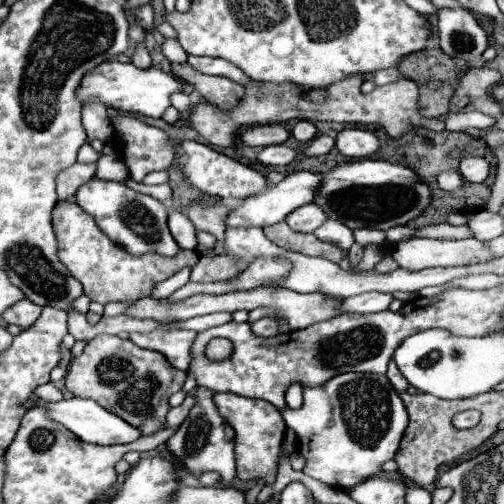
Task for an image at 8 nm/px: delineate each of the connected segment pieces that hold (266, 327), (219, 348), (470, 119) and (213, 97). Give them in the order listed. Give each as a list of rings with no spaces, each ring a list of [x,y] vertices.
[[[263,318],[257,322],[251,322],[251,332],[255,332],[255,336],[261,336],[261,338],[271,338],[271,336],[277,336],[277,324],[271,318]]]
[[[225,338],[211,340],[207,350],[209,350],[209,358],[211,360],[225,360],[233,352],[233,344],[229,340],[225,340]]]
[[[453,112],[447,118],[447,130],[465,132],[465,130],[483,130],[495,124],[495,118],[481,112]]]
[[[171,64],[171,70],[177,78],[195,86],[207,102],[221,106],[223,110],[235,108],[245,96],[245,88],[225,76],[201,74],[195,68],[191,68],[189,64]]]

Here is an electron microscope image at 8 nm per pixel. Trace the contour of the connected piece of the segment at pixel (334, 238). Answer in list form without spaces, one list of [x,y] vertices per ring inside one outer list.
[[[327,220],[321,228],[315,230],[315,236],[317,236],[319,240],[323,240],[323,242],[335,244],[335,246],[341,248],[345,254],[347,254],[349,248],[353,246],[353,244],[351,244],[353,232],[351,232],[345,224],[341,224],[339,220]]]

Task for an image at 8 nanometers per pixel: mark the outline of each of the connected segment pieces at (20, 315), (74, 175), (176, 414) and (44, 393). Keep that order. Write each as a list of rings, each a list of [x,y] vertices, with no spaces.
[[[21,300],[15,306],[11,306],[7,312],[3,312],[3,320],[7,324],[17,324],[21,330],[29,328],[39,316],[41,308],[37,304],[31,304],[31,300]]]
[[[75,162],[73,166],[65,168],[57,176],[57,196],[59,196],[59,200],[67,200],[69,196],[75,196],[79,186],[83,186],[93,176],[95,176],[95,164]]]
[[[187,396],[179,406],[172,407],[166,417],[165,428],[179,427],[195,406],[195,396]]]
[[[47,382],[47,384],[39,386],[37,390],[33,390],[33,394],[39,396],[41,400],[45,400],[45,402],[57,402],[57,400],[63,398],[63,396],[61,396],[61,390],[59,390],[53,382]]]

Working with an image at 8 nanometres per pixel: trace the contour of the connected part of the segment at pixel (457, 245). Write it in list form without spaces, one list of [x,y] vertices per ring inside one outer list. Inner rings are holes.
[[[411,238],[393,248],[395,262],[405,270],[423,270],[431,266],[467,266],[489,262],[493,256],[485,242],[469,240],[433,240]]]

